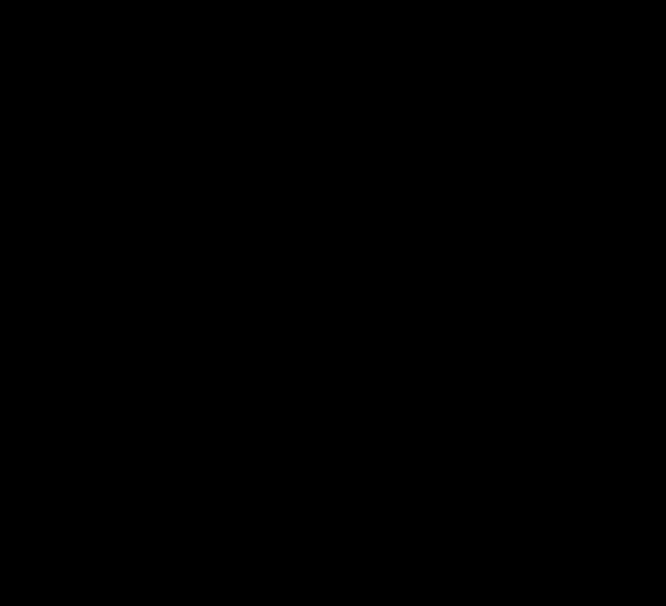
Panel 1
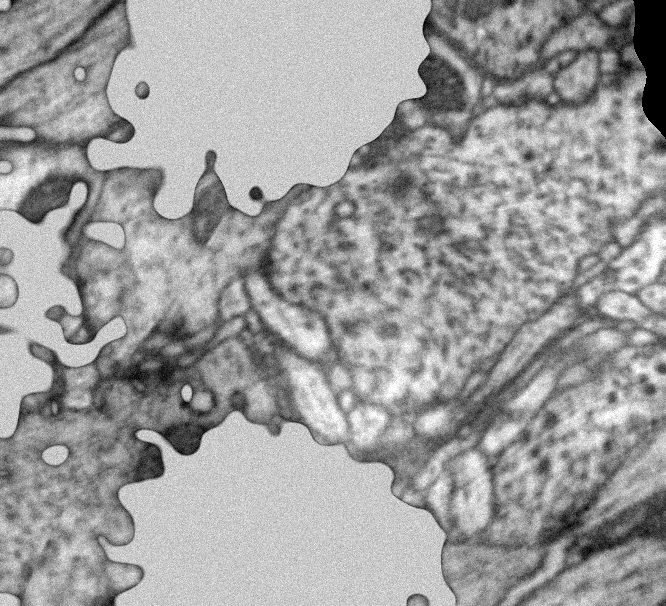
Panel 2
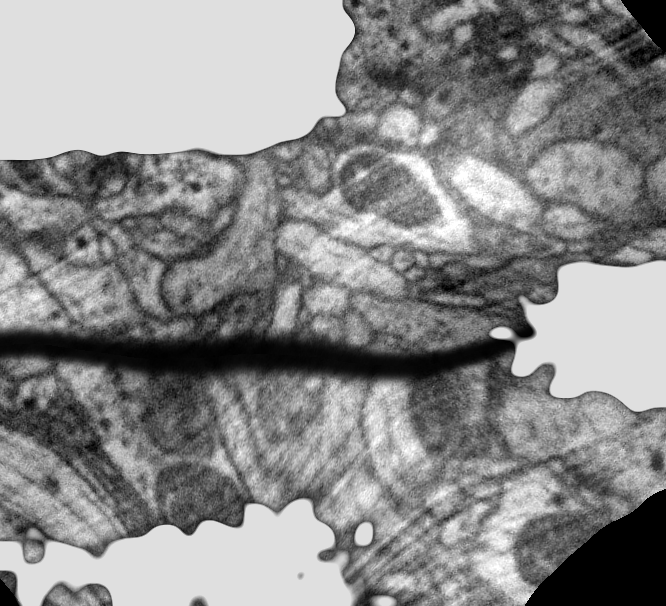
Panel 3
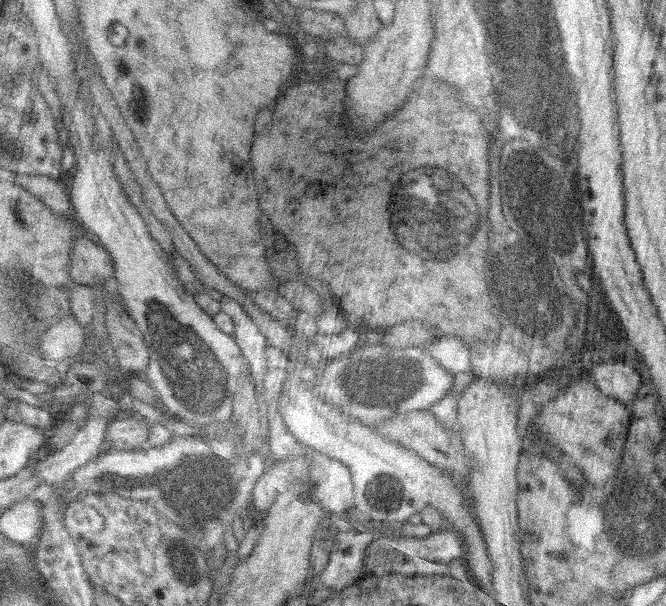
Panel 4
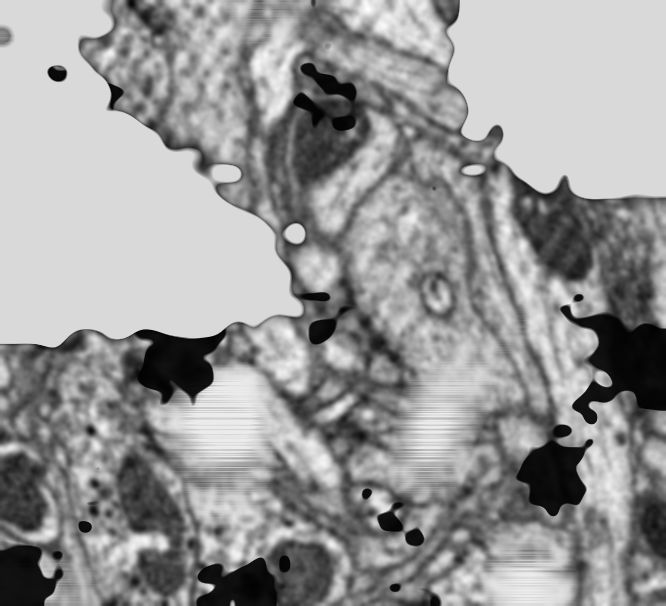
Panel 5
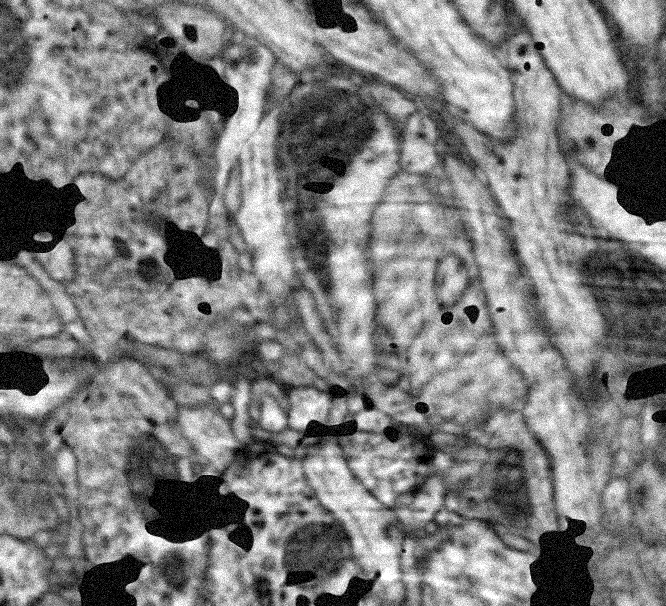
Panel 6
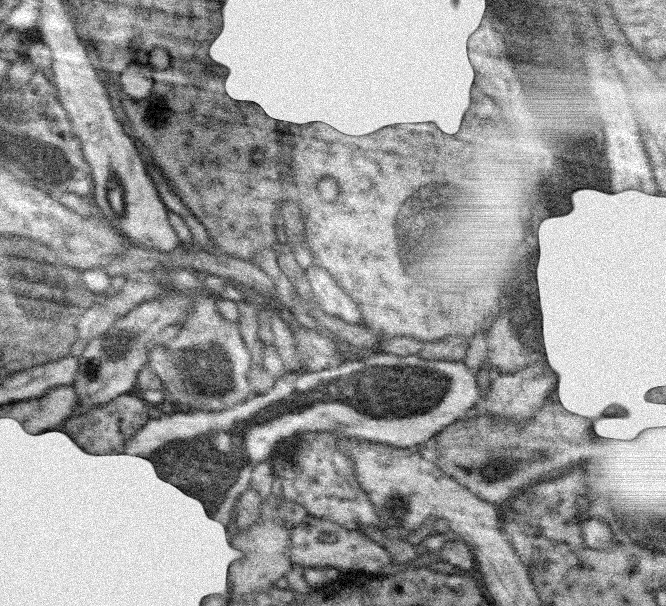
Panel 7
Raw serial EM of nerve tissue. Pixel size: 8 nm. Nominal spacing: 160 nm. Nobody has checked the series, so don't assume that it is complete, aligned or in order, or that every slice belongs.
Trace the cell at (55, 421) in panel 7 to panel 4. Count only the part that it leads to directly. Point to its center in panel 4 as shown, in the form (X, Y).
(7, 448)

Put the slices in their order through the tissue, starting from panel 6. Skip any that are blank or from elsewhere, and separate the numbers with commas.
6, 5, 3, 4, 7, 2

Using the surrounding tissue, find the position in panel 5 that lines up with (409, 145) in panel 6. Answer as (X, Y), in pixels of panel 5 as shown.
(387, 164)

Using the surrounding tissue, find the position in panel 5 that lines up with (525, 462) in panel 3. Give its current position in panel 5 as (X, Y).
(298, 49)

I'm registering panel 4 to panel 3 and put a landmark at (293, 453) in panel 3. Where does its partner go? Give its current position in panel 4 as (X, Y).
(454, 176)

